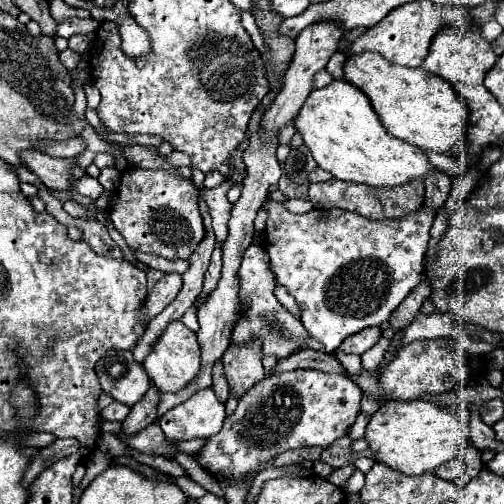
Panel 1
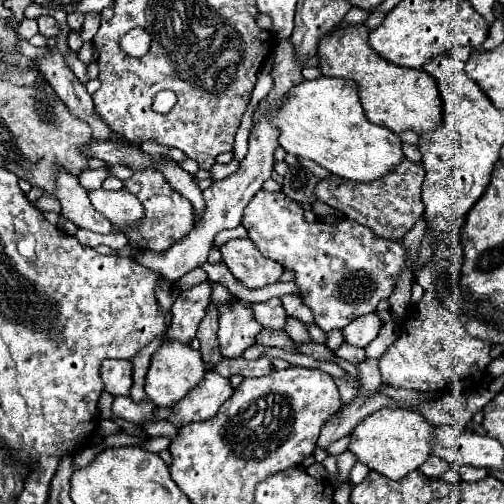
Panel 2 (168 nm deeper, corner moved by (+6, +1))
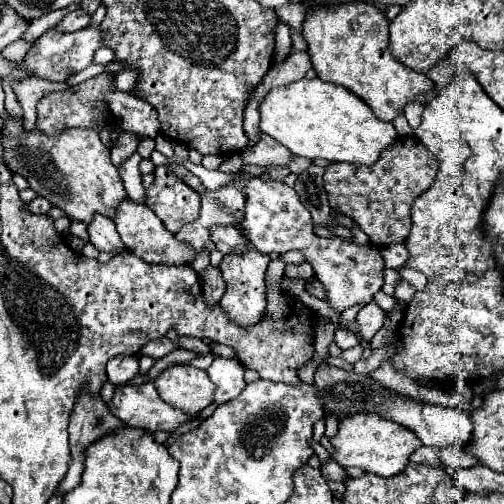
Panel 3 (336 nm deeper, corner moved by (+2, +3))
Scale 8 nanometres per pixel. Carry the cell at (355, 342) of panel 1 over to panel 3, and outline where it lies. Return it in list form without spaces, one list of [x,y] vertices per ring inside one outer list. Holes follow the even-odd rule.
[[[370,302],[370,304],[366,304],[360,312],[358,312],[358,330],[360,330],[360,334],[364,336],[364,340],[366,342],[370,342],[372,340],[372,336],[382,328],[382,322],[384,322],[384,316],[386,316],[386,312],[376,304],[376,302]]]

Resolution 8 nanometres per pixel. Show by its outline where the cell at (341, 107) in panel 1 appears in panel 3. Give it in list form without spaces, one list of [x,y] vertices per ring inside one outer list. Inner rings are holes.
[[[302,78],[288,86],[272,88],[260,102],[260,130],[272,136],[276,142],[286,146],[296,156],[310,160],[324,158],[330,162],[354,162],[374,164],[398,132],[390,122],[378,120],[364,100],[354,96],[350,90],[324,82],[320,78]]]

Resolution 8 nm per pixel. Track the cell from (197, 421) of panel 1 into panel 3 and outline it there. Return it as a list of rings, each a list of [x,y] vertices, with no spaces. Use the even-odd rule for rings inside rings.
[[[220,356],[214,358],[214,362],[206,372],[210,380],[216,384],[216,394],[214,394],[216,404],[234,400],[246,388],[244,370],[246,370],[244,364],[236,358],[220,358]]]

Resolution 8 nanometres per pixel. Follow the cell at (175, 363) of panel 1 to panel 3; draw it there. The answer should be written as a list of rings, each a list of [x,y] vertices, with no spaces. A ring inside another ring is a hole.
[[[170,366],[156,380],[154,386],[160,398],[174,408],[198,416],[206,406],[214,402],[214,382],[204,370],[192,366]]]

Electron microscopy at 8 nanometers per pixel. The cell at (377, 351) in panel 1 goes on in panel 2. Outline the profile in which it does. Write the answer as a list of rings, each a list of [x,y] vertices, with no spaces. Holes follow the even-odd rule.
[[[344,344],[338,348],[338,356],[348,360],[348,362],[354,362],[354,364],[360,364],[360,362],[366,360],[366,354],[364,354],[362,348],[354,348],[354,346],[350,348],[350,346],[344,346]]]

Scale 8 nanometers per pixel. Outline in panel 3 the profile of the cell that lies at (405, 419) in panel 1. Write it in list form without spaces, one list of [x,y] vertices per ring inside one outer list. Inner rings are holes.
[[[346,416],[340,420],[338,432],[334,438],[330,438],[334,454],[332,460],[336,460],[340,466],[350,468],[358,466],[364,472],[390,478],[402,468],[406,468],[408,458],[414,450],[418,450],[422,444],[418,444],[418,438],[414,432],[406,432],[406,428],[398,428],[392,420],[378,420],[378,416]]]

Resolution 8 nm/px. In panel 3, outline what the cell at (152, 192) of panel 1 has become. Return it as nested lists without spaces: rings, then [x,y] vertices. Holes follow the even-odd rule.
[[[168,166],[154,170],[154,184],[146,190],[146,204],[164,222],[170,232],[178,232],[184,224],[200,216],[200,196],[184,184]]]

